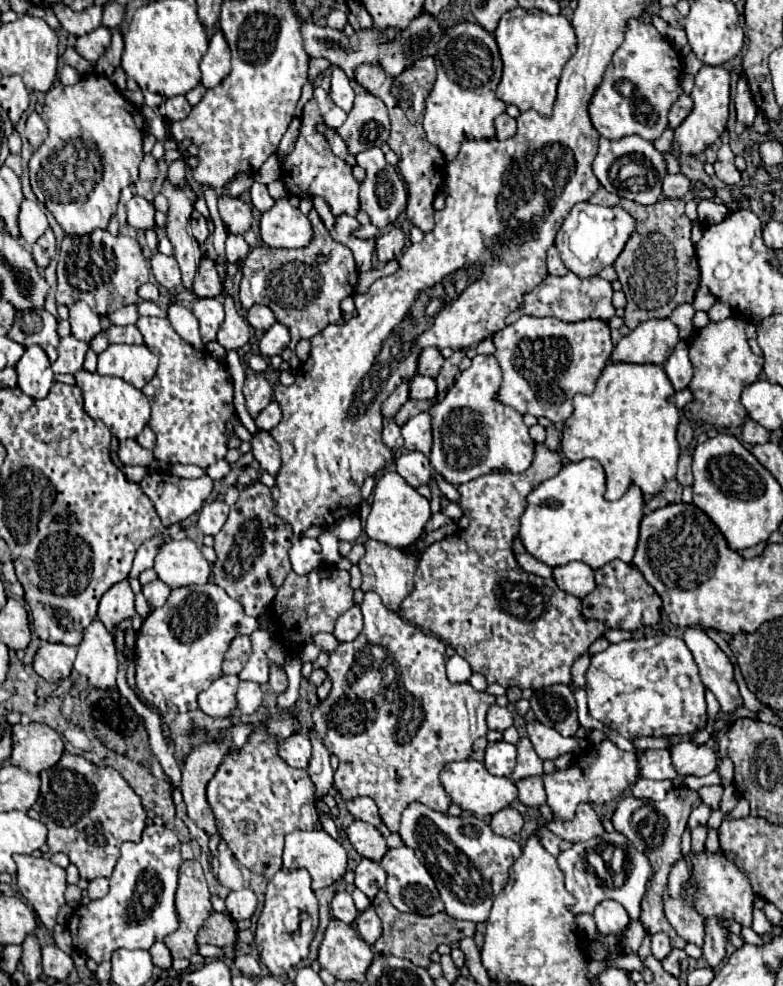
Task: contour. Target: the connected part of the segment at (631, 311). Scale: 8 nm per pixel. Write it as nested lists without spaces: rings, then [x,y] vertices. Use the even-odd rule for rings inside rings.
[[[622,200],[620,206],[636,218],[636,230],[630,236],[626,248],[616,258],[614,268],[626,294],[626,316],[624,324],[636,328],[646,320],[670,318],[674,308],[694,300],[700,284],[700,270],[696,254],[692,252],[692,220],[684,214],[684,200],[658,200],[652,206],[642,206],[632,200]],[[692,266],[694,266],[694,288],[692,288]]]

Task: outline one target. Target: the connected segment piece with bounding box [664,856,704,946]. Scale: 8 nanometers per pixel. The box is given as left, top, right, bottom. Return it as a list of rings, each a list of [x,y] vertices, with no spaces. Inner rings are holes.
[[[684,856],[674,862],[672,872],[668,876],[668,900],[664,904],[664,912],[672,928],[680,938],[692,942],[696,946],[704,944],[704,922],[702,918],[690,908],[688,896],[684,894],[684,882],[688,880],[688,864]]]

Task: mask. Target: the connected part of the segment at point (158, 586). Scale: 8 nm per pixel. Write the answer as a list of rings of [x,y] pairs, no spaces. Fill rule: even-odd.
[[[154,580],[144,586],[144,596],[146,596],[150,608],[160,608],[166,604],[166,600],[170,596],[170,586],[164,584],[162,580]]]

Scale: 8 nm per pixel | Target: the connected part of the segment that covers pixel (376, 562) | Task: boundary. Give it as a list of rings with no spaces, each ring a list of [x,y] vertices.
[[[366,540],[364,548],[366,548],[366,554],[358,562],[358,568],[362,572],[362,590],[376,592],[382,598],[384,606],[396,612],[402,600],[414,590],[414,572],[420,562],[420,554],[412,550],[404,550],[404,548],[392,548],[376,540]]]

